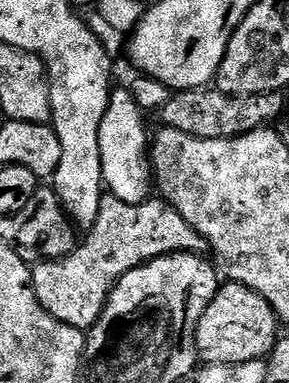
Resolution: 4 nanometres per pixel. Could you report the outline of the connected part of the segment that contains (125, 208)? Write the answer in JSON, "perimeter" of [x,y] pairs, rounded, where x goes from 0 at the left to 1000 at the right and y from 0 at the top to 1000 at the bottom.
{"perimeter":[[[367,509],[346,525],[346,559],[325,582],[325,593],[287,621],[284,634],[266,637],[263,653],[228,666],[208,681],[145,681],[114,700],[111,755],[131,770],[131,791],[187,833],[208,838],[211,851],[301,864],[353,822],[360,794],[370,791],[388,752],[412,739],[422,718],[464,708],[464,697],[498,692],[509,681],[529,681],[550,671],[571,671],[581,661],[692,661],[709,648],[706,627],[616,561],[606,540],[564,520],[516,520],[478,530],[422,530],[422,520]]]}

